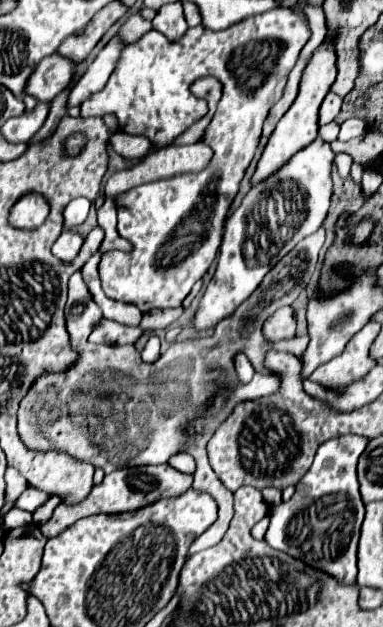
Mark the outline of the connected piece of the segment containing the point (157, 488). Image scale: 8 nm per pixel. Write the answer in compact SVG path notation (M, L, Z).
M167 463L133 467L133 469L131 467L119 469L111 475L105 475L103 483L95 485L95 489L91 491L91 497L87 497L87 501L81 501L79 505L63 505L63 503L57 505L57 509L53 511L53 517L47 523L43 523L39 529L45 537L57 537L61 531L65 531L69 525L73 525L75 521L79 521L83 517L97 515L97 513L137 511L149 503L165 499L165 497L181 497L185 491L191 489L191 485L193 485L193 475L181 473Z

